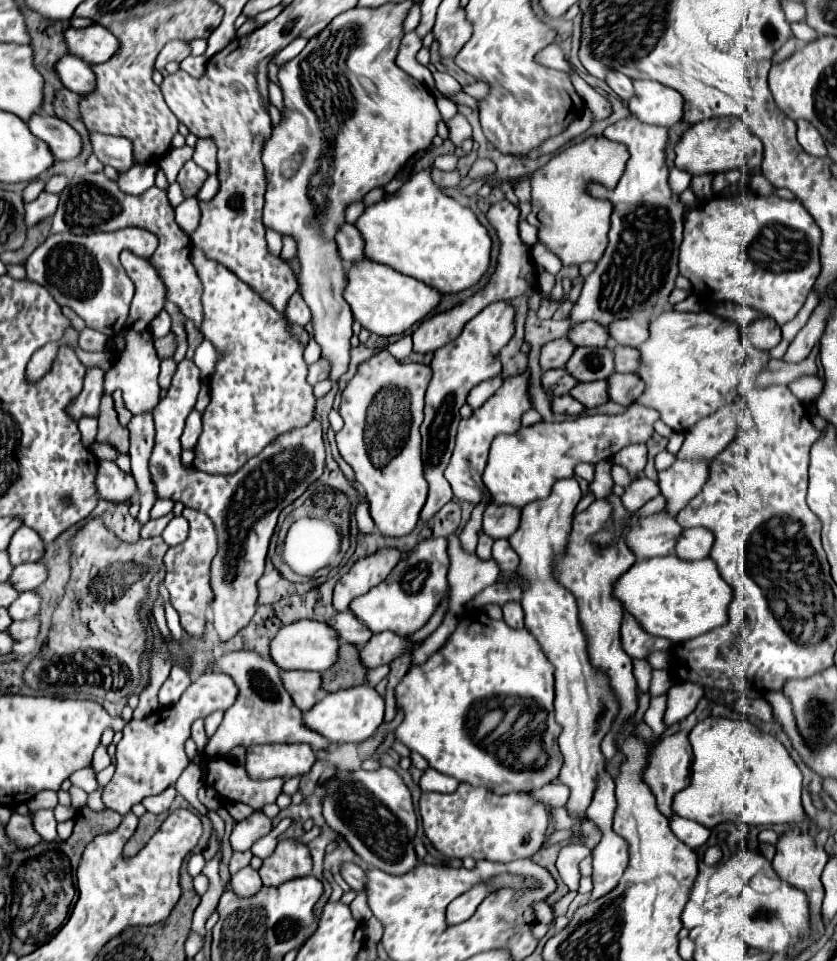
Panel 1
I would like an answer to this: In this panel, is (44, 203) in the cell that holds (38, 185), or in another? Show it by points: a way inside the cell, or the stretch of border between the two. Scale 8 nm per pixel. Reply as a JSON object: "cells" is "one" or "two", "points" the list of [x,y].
{"cells":"two","points":[[24,203],[32,202],[33,200],[35,200],[35,198],[37,198],[37,196],[39,196],[39,194],[41,194],[41,192],[44,191]]}

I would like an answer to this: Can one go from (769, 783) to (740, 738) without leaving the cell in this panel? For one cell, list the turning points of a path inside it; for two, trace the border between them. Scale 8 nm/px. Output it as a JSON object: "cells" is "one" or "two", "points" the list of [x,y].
{"cells":"one","points":[[754,761]]}

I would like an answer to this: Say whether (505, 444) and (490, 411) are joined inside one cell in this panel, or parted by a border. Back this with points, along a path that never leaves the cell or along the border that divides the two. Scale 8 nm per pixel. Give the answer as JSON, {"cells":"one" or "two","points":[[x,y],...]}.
{"cells":"two","points":[[489,498],[490,493],[487,492],[482,477],[488,462],[488,455],[491,442],[498,435],[515,434],[515,432],[522,427]]}

